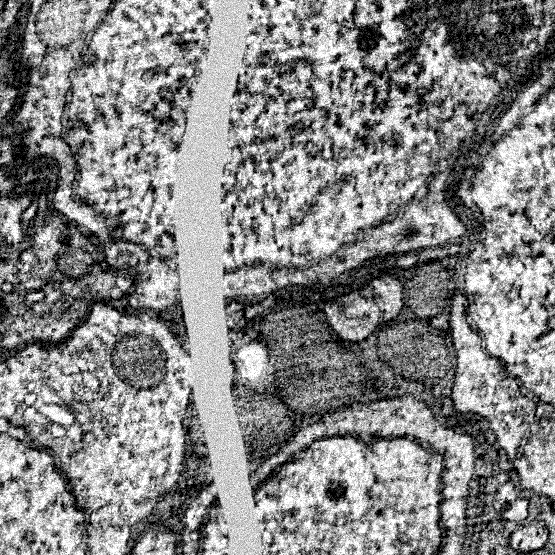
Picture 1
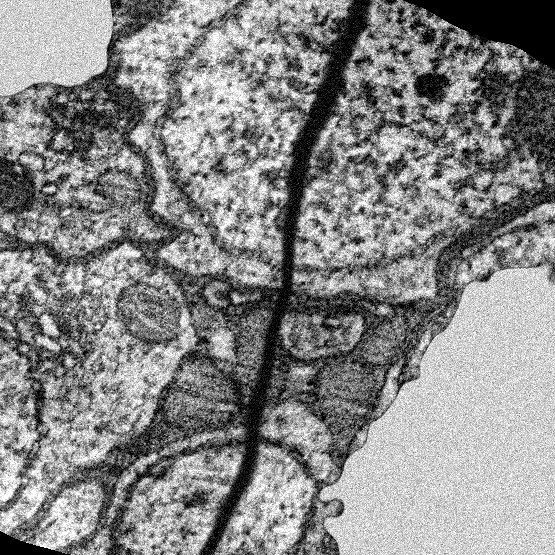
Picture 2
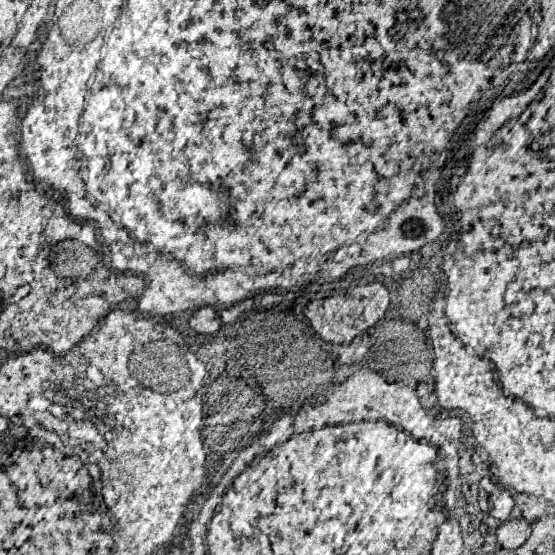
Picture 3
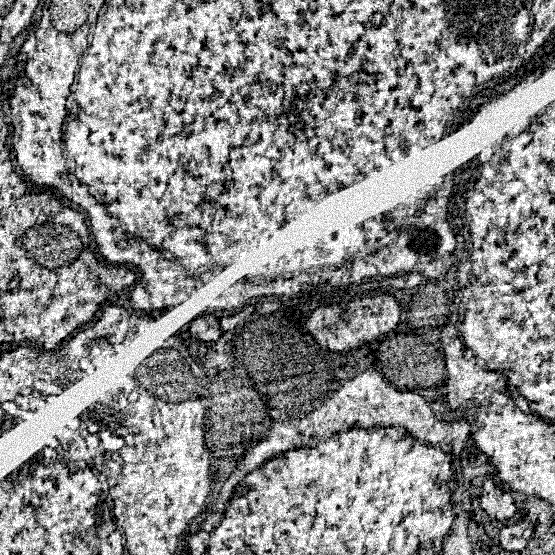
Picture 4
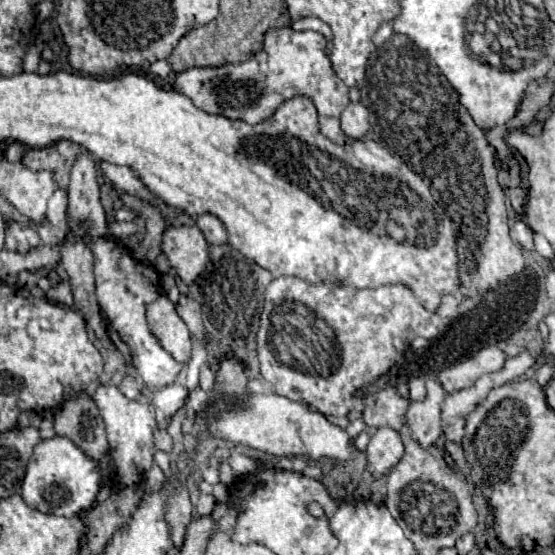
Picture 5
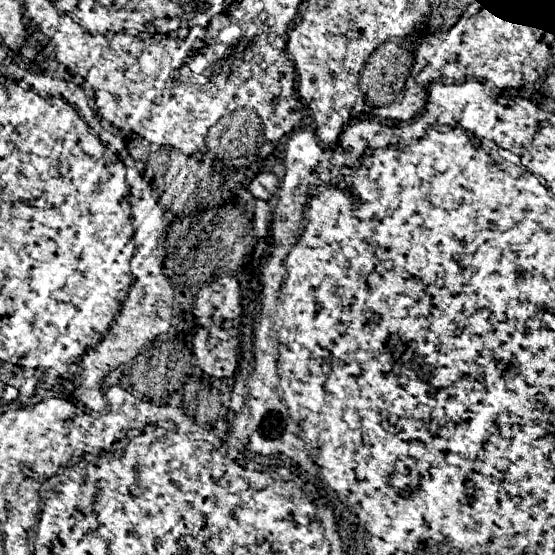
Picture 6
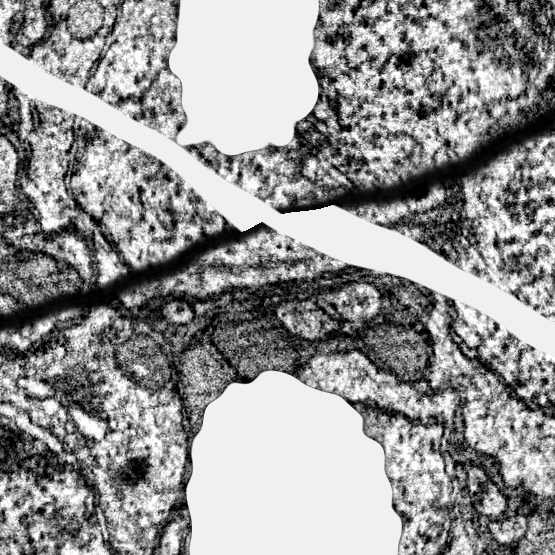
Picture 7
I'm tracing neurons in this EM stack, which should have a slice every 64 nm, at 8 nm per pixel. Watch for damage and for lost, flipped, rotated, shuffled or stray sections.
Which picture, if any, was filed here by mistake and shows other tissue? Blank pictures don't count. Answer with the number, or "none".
5

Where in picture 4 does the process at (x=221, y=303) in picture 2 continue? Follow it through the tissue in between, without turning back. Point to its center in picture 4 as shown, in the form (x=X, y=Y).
(x=206, y=329)

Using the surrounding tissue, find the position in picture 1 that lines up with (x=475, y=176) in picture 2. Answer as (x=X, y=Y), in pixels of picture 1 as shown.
(x=440, y=104)

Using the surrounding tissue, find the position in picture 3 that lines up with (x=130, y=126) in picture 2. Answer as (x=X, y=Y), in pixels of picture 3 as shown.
(x=68, y=200)

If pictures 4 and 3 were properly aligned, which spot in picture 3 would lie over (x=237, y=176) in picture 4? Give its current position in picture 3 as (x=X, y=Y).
(x=243, y=184)

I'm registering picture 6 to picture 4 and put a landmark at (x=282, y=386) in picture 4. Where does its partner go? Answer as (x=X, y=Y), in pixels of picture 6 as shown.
(x=184, y=239)

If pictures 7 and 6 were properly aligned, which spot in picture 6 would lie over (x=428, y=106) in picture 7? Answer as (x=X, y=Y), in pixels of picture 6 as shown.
(x=395, y=472)

